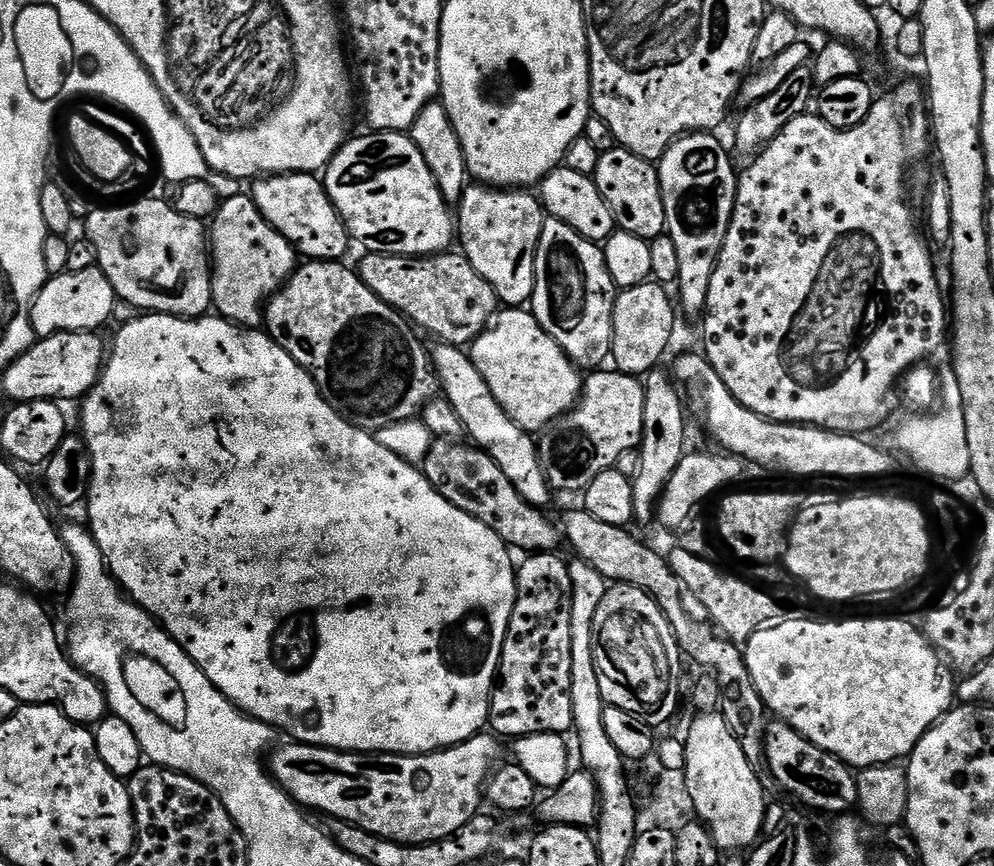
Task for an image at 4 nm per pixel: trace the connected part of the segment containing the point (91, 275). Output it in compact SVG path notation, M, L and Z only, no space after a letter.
M99 266L90 270L64 272L44 283L44 289L32 303L32 331L37 337L53 336L59 332L96 332L112 316L118 305L114 286Z

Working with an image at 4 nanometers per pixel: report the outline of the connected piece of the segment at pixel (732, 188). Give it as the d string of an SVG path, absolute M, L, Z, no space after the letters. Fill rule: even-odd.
M711 131L689 132L680 137L664 151L658 161L662 206L666 210L666 235L678 250L678 278L675 287L680 288L678 304L688 316L699 317L706 306L710 290L710 278L718 262L718 254L726 242L726 230L730 230L730 218L734 214L738 168L732 165L733 157L724 149L722 141Z

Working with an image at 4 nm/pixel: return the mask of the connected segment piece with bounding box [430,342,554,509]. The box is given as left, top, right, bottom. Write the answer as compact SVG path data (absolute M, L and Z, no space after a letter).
M437 343L431 349L432 366L436 370L439 391L454 406L454 411L458 413L458 418L462 418L462 426L467 439L475 447L488 452L498 466L502 466L502 474L514 482L514 490L522 494L522 498L528 504L533 504L535 508L547 509L548 503L554 497L553 488L548 485L548 479L544 473L544 468L540 464L540 449L533 433L527 432L525 428L519 428L498 406L498 398L490 394L490 386L486 386L486 378L478 374L478 366L474 366L471 355L463 347L455 344Z

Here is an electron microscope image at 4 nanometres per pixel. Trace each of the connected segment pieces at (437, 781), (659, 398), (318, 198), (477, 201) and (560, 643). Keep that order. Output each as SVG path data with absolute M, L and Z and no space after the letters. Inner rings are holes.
M484 735L471 736L466 742L441 748L439 752L428 752L424 756L337 752L334 748L288 742L285 748L271 753L270 775L297 805L317 808L324 812L325 817L345 820L370 834L378 834L378 838L399 844L435 844L454 834L454 830L462 830L462 826L469 824L481 811L480 800L482 804L486 785L501 759L501 741L495 735Z
M657 366L647 373L642 380L644 397L646 398L646 415L643 423L643 442L639 448L640 464L636 475L632 478L634 490L635 519L653 519L656 503L660 499L668 480L680 465L681 458L686 454L686 420L684 404L680 401L681 389L674 379L673 373Z
M289 172L279 176L264 176L251 185L252 201L258 206L262 218L282 234L301 257L308 260L345 259L350 237L344 220L332 205L328 191L315 175L307 172Z
M476 182L465 188L458 205L458 244L461 244L462 255L486 282L490 282L490 286L494 286L496 299L504 306L527 305L534 294L536 255L546 213L539 199L530 193L528 190L501 190Z
M552 552L532 554L524 558L524 561L519 561L516 569L516 601L500 651L500 670L492 690L492 704L488 707L490 728L497 737L515 738L551 732L568 734L573 731L570 706L571 609L572 583L565 561L560 561Z

